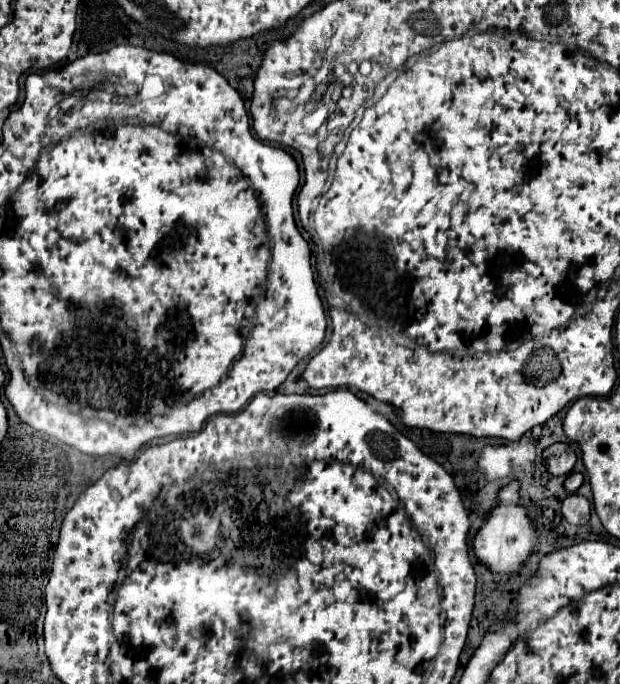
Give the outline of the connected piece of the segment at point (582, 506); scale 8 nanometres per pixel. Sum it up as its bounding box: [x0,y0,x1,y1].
[562,493,590,525]

